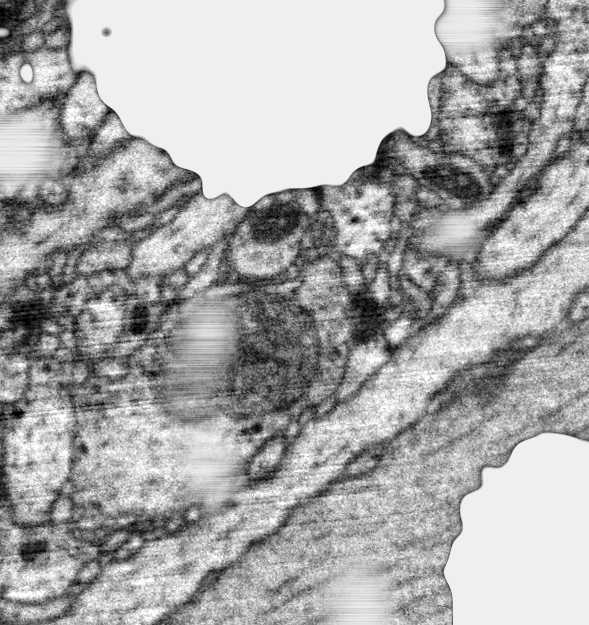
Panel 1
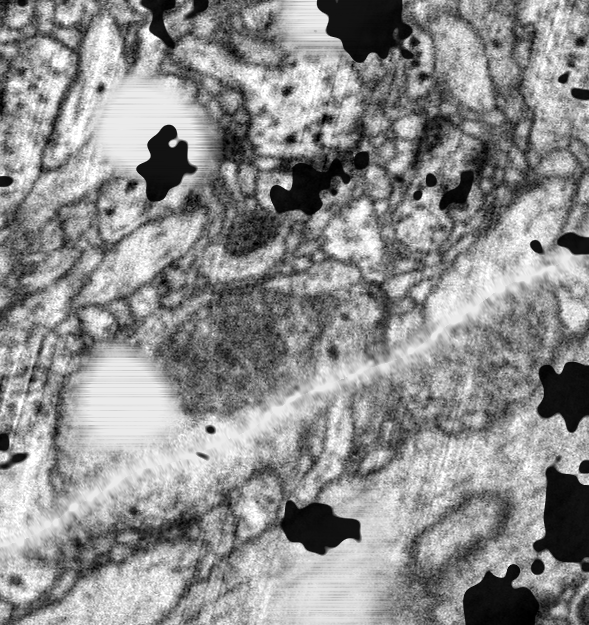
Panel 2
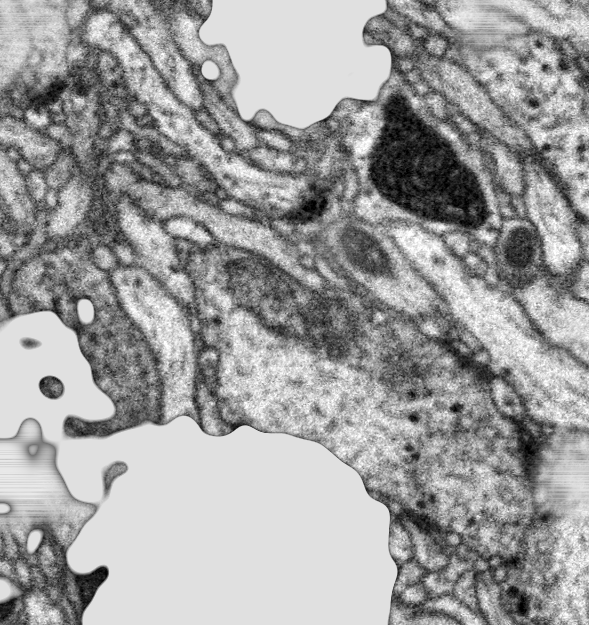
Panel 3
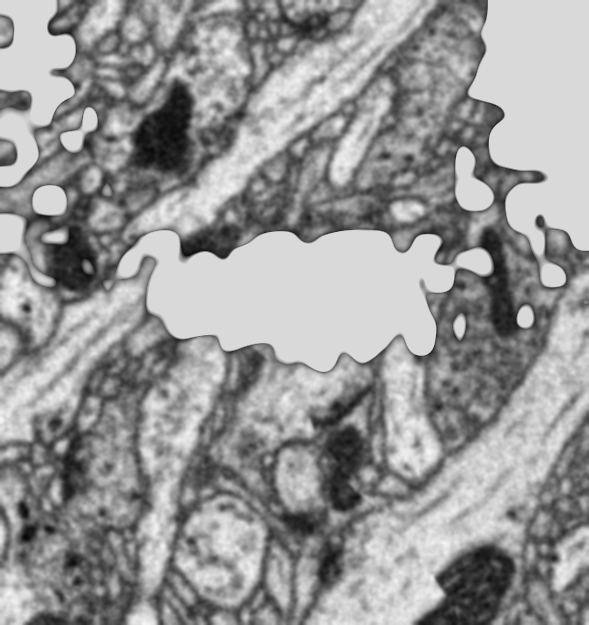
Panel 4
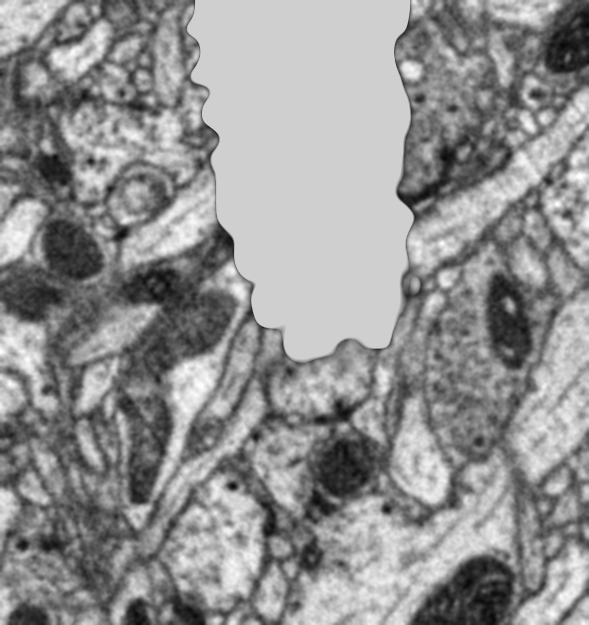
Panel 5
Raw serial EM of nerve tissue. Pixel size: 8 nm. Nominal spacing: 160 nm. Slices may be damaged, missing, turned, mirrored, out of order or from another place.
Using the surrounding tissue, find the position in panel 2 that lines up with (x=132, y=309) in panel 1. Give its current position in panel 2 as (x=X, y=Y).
(x=124, y=313)

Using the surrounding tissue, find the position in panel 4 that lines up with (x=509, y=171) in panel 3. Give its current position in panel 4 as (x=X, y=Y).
(x=86, y=180)

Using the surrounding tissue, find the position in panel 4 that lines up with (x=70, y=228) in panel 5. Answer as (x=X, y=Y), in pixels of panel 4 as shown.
(x=77, y=237)

